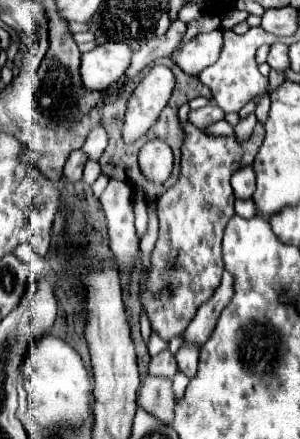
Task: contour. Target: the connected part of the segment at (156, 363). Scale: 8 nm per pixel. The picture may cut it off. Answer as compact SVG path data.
M164 350L162 354L158 354L158 356L154 356L150 360L150 374L154 374L154 376L172 380L174 374L176 374L176 370L178 368L174 366L174 356L168 350Z

